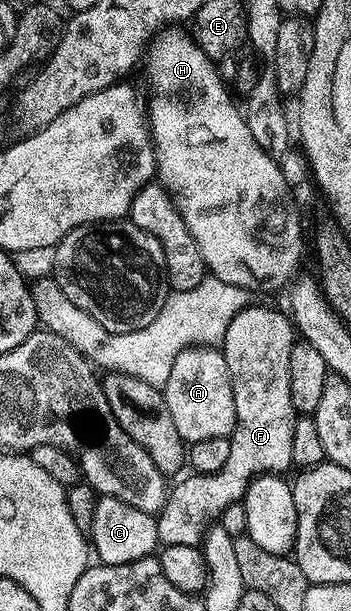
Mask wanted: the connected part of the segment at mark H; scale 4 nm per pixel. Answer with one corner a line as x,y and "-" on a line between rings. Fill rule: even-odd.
168,31
149,46
148,61
150,57
150,93
148,92
148,116
150,118
150,135
154,138
154,164
156,166
156,177
162,186
170,192
170,198
174,200
174,205
180,211
192,239
196,239
196,247
200,247
200,255
204,255
204,263
207,270
219,281
226,285
235,285
243,291
250,289
254,293
270,293
273,289
282,289
295,280
294,276
298,273
298,268
302,265
302,256
306,253
306,233
302,230
302,221
298,218
300,206
294,200
291,187
285,182
277,160
252,139
252,131
248,131
248,123
243,110
234,106
235,98
230,96
227,86
218,73
215,62
210,60
208,55
200,51
193,38
182,31

